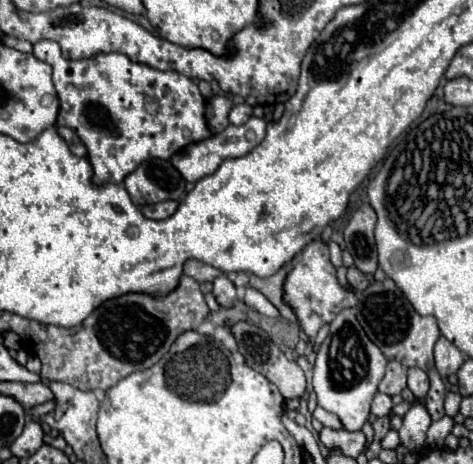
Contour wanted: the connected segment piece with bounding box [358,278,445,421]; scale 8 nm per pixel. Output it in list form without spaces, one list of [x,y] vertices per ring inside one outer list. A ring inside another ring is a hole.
[[[384,278],[382,282],[372,282],[364,292],[358,294],[358,320],[368,334],[368,338],[384,352],[388,360],[398,360],[410,368],[422,368],[430,376],[430,390],[425,397],[424,404],[432,416],[432,420],[441,419],[444,414],[444,384],[440,374],[434,368],[432,348],[440,336],[438,324],[434,316],[420,316],[404,292],[396,286],[392,278]]]

